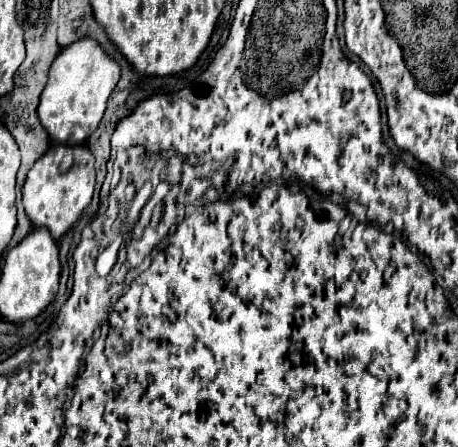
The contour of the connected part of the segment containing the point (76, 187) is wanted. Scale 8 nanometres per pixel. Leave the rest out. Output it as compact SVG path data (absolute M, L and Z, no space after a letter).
M51 146L41 160L33 164L23 186L23 206L33 226L45 226L55 240L59 240L83 214L93 198L95 170L91 164L93 154L85 146Z

